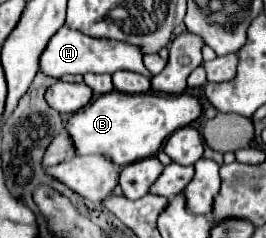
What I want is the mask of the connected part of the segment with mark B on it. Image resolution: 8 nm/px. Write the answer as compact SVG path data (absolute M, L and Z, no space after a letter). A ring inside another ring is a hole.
M108 92L72 114L64 126L76 154L102 154L116 166L126 166L136 160L148 158L160 150L164 140L178 128L188 126L200 116L200 102L190 94L164 96L164 94L122 94Z

